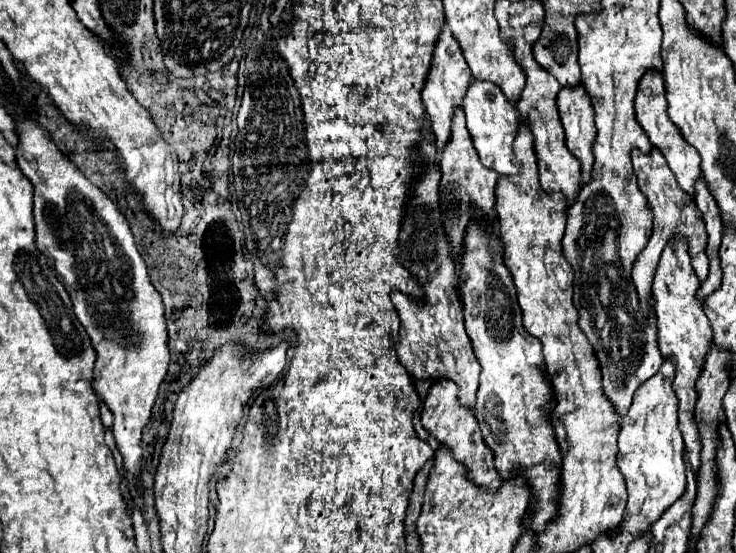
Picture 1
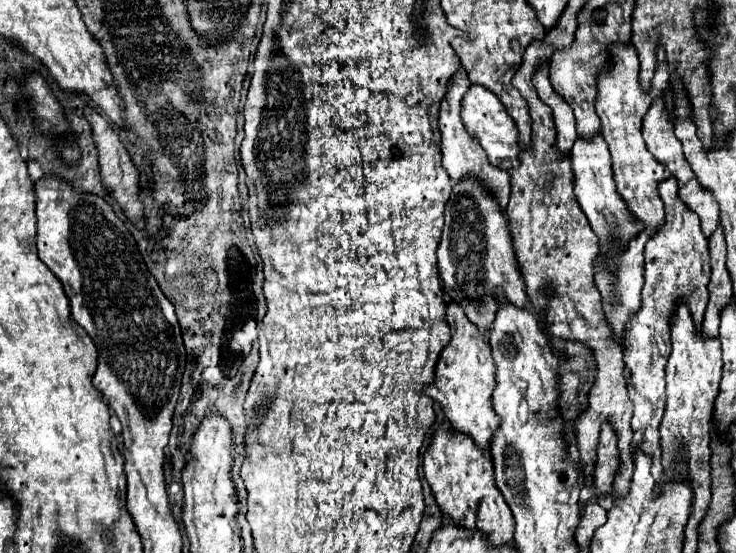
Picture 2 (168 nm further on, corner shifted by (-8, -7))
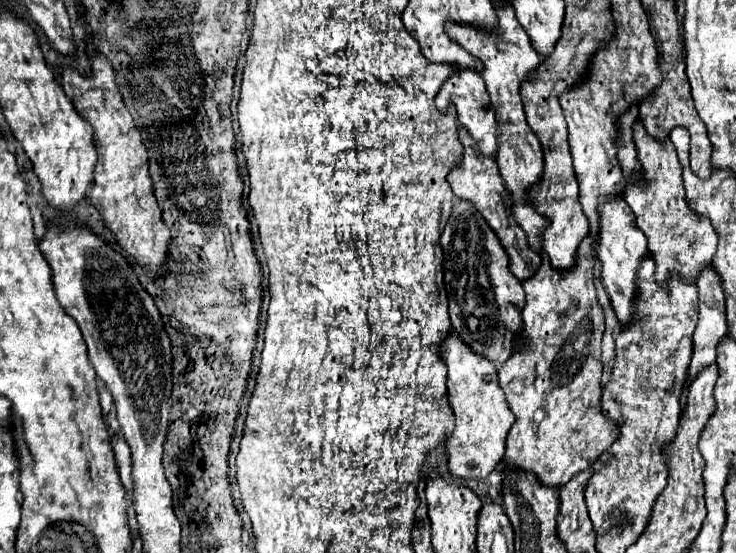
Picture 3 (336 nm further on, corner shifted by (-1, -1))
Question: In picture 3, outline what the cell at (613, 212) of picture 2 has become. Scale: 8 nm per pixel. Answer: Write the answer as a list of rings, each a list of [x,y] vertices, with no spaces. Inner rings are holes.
[[[613,195],[607,201],[597,205],[599,215],[599,245],[597,255],[603,263],[603,285],[607,289],[607,295],[611,299],[611,305],[615,309],[615,315],[619,319],[619,325],[623,325],[623,319],[631,315],[631,291],[635,291],[635,267],[639,265],[639,259],[647,253],[647,237],[639,227],[635,225],[635,215],[627,207],[623,195]]]

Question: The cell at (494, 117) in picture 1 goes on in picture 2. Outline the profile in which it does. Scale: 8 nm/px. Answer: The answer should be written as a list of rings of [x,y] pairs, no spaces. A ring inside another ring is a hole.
[[[472,85],[462,99],[462,123],[466,125],[470,135],[478,139],[478,143],[488,155],[488,161],[494,167],[500,167],[504,171],[518,167],[518,153],[520,153],[518,129],[514,127],[514,121],[510,119],[506,109],[500,105],[498,97],[494,97],[494,93],[490,93],[482,85]]]

